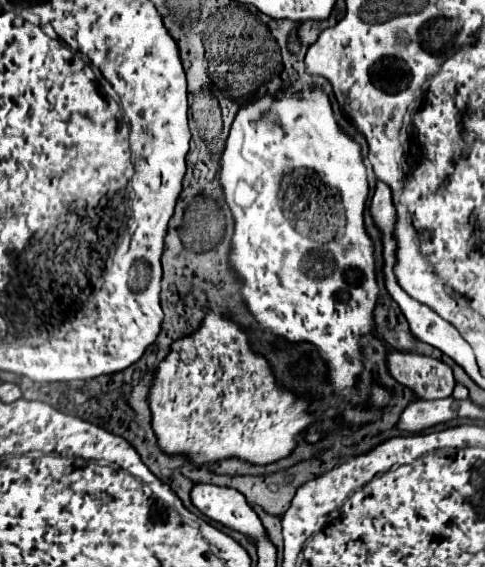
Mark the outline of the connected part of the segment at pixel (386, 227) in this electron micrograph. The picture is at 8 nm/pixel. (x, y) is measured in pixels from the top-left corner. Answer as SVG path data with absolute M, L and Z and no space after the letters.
M379 181L376 184L375 195L371 199L371 215L383 233L383 249L391 251L395 259L397 241L395 241L395 229L391 229L391 199L393 199L391 189L383 181Z

